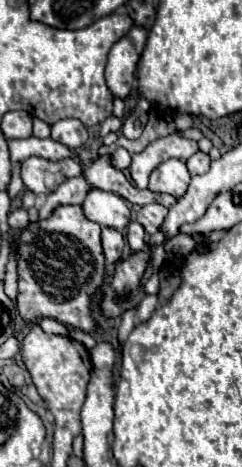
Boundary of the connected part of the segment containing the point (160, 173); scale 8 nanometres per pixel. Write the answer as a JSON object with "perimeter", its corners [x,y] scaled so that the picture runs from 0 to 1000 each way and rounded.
{"perimeter":[[[694,340],[628,366],[612,405],[653,409],[653,413],[694,413],[719,422],[752,422],[769,413],[777,396],[785,396],[785,370],[777,370],[769,353],[752,345]]]}

